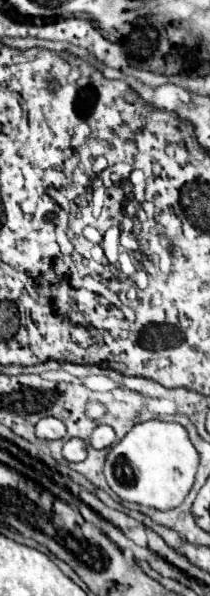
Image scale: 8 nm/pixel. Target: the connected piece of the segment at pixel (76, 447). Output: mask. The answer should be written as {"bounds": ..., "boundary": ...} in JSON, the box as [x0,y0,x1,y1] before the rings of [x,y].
{"bounds":[63,439,87,463],"boundary":[[[67,439],[63,445],[63,457],[71,463],[83,461],[87,457],[87,447],[81,439]]]}

